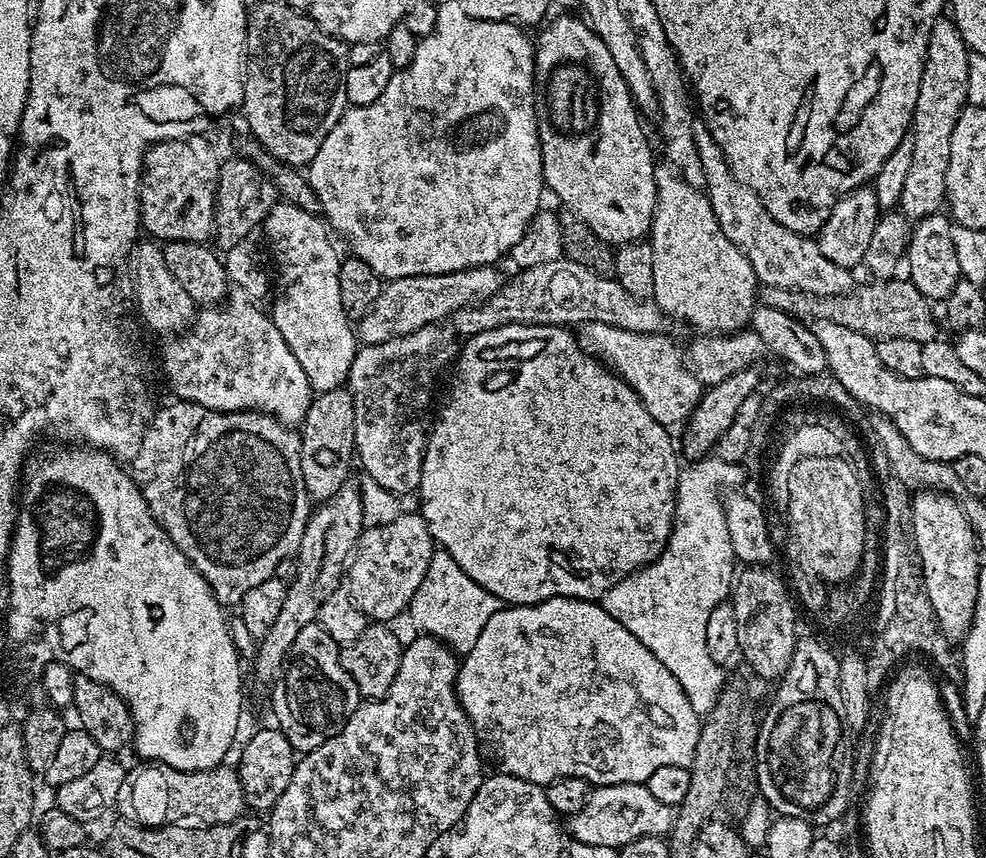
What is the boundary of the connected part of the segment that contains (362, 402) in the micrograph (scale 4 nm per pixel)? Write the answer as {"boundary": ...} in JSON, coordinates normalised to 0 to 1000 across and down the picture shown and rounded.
{"boundary":[[[450,375],[428,380],[428,385],[420,385],[420,389],[412,389],[408,394],[396,394],[391,399],[362,404],[361,416],[353,432],[351,451],[359,464],[360,530],[363,541],[369,544],[368,554],[372,558],[403,576],[421,575],[425,570],[428,534],[436,502],[434,474],[438,471],[438,456],[442,452],[442,442],[454,428],[461,425],[468,404],[462,383]]]}

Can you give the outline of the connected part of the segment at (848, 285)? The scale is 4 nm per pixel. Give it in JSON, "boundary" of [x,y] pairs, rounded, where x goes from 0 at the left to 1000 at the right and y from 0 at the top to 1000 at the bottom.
{"boundary":[[[706,142],[703,143],[702,150],[704,152],[704,170],[708,170],[708,182],[712,184],[714,219],[720,240],[724,245],[724,254],[728,254],[728,263],[732,263],[732,273],[736,273],[740,282],[744,282],[744,287],[753,291],[753,296],[765,315],[768,328],[781,336],[802,336],[809,340],[820,340],[827,345],[853,345],[863,340],[866,334],[865,318],[859,312],[850,310],[850,305],[842,305],[842,301],[838,301],[838,296],[832,294],[832,286],[824,275],[814,275],[812,270],[806,270],[789,260],[779,248],[777,240],[767,228],[767,224],[752,214],[742,204],[732,175],[724,166],[724,161],[719,159],[716,146],[713,142]]]}

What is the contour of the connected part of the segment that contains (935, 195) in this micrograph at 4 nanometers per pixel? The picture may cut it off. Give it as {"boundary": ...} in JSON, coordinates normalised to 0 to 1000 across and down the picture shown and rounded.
{"boundary":[[[949,23],[943,35],[943,49],[939,54],[931,119],[923,146],[923,156],[927,161],[925,192],[911,239],[912,246],[922,258],[930,259],[937,252],[952,248],[958,237],[959,193],[963,193],[963,156],[968,156],[968,142],[972,142],[972,133],[982,121],[983,64],[984,58],[969,23]]]}

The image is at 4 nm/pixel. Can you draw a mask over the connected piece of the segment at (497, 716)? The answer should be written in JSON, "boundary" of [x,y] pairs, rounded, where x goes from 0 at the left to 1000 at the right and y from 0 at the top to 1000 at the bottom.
{"boundary":[[[564,693],[548,704],[525,704],[511,706],[507,713],[497,720],[497,725],[490,731],[480,755],[470,761],[462,780],[462,812],[467,815],[469,828],[475,833],[479,851],[483,857],[484,868],[489,873],[490,880],[495,881],[504,890],[506,899],[512,904],[524,904],[529,909],[537,909],[549,916],[555,916],[569,904],[585,904],[595,909],[597,915],[611,914],[656,914],[659,902],[667,897],[667,893],[692,893],[698,895],[704,883],[704,874],[708,869],[711,836],[700,823],[692,800],[663,767],[663,762],[635,730],[631,730],[628,717],[616,713],[612,703],[601,702],[595,697],[579,699]]]}

